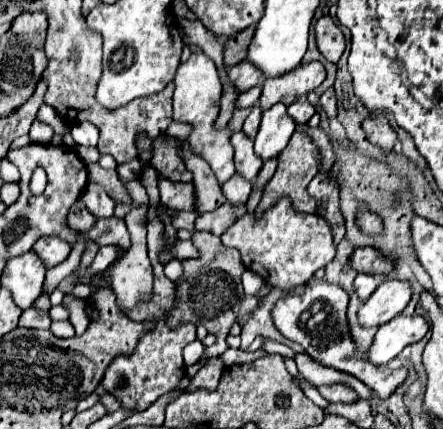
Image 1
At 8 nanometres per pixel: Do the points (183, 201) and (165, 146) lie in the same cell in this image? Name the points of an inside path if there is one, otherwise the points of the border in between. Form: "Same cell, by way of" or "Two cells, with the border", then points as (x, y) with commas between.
Two cells, with the border (159, 178), (163, 178), (163, 180), (172, 180), (177, 184), (193, 182)

